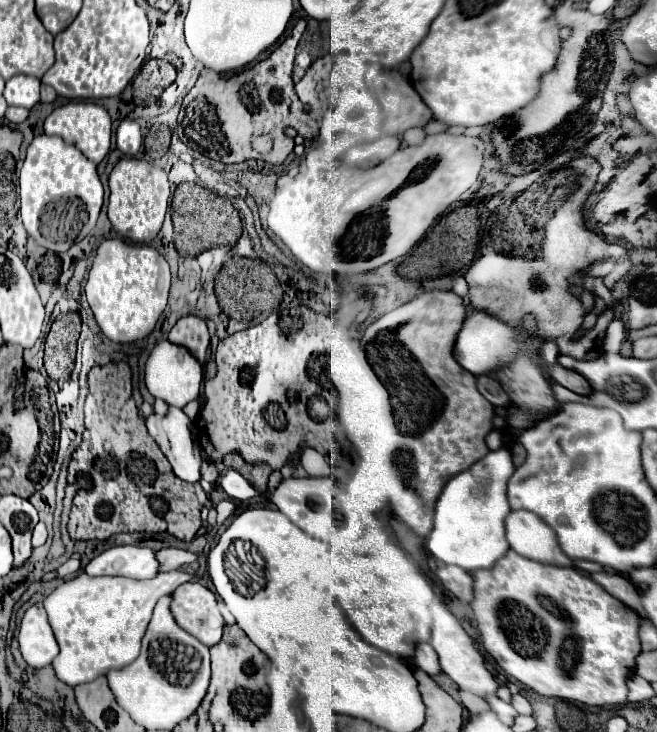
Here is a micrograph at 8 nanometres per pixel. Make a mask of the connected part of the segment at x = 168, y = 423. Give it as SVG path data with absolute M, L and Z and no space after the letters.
M170 407L166 415L152 413L146 419L148 433L170 461L176 477L186 483L196 483L201 479L203 457L201 449L194 443L190 423L186 413L176 407Z

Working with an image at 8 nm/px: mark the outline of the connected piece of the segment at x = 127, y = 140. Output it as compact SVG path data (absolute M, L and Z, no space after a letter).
M124 119L116 131L118 149L126 155L136 155L142 147L142 131L134 119Z

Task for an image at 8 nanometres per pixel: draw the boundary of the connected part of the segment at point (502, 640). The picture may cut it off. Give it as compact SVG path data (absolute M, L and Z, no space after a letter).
M510 549L492 569L474 573L472 609L484 649L508 675L534 689L538 695L596 707L626 703L626 679L636 667L636 657L640 653L640 617L586 573L574 567L544 565Z

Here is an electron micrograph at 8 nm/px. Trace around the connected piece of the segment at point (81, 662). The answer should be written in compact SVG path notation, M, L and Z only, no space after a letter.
M198 563L190 565L190 573L160 573L144 581L130 577L90 577L86 573L64 581L44 599L50 625L60 645L60 653L52 663L56 677L76 687L106 675L110 669L130 665L140 655L140 643L158 599L194 579L196 569Z

